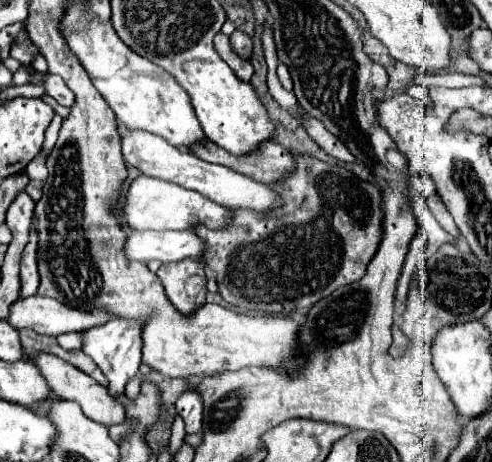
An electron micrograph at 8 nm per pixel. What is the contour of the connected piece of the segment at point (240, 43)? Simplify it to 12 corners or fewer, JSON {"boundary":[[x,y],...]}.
{"boundary":[[233,31],[231,45],[243,55],[251,57],[251,37],[243,31]]}

